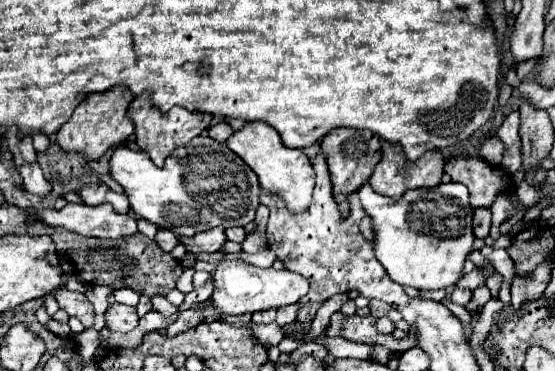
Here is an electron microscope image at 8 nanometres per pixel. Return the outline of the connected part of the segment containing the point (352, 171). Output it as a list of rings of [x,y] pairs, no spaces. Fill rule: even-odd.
[[[334,129],[330,131],[322,143],[322,153],[326,157],[330,175],[332,175],[332,185],[334,185],[334,199],[338,201],[338,207],[342,211],[344,217],[348,217],[350,209],[348,209],[348,195],[358,191],[360,185],[364,185],[374,167],[380,161],[380,137],[376,137],[376,133],[368,131],[368,129]]]

